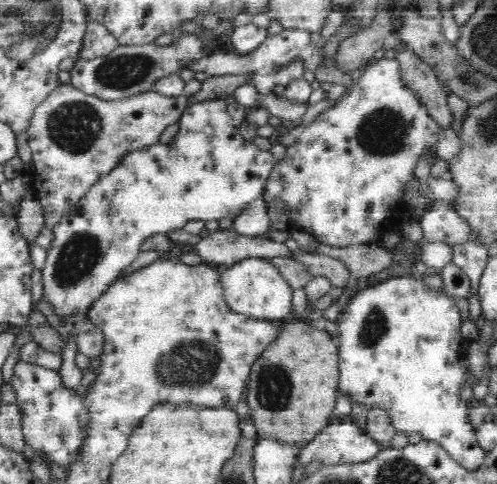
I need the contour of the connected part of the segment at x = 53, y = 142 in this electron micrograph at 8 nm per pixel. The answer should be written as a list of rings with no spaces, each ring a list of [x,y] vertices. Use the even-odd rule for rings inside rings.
[[[60,84],[58,87],[55,87],[54,91],[50,92],[50,95],[35,108],[34,118],[32,118],[32,128],[28,130],[27,141],[33,154],[33,192],[38,194],[40,205],[43,206],[45,226],[50,228],[50,230],[53,230],[53,228],[58,224],[58,221],[65,216],[68,208],[72,205],[76,205],[80,200],[82,200],[82,198],[88,194],[90,188],[94,188],[94,186],[100,182],[101,178],[104,178],[106,175],[112,173],[122,160],[124,160],[131,152],[141,151],[145,148],[150,148],[154,145],[160,144],[161,136],[164,132],[166,132],[166,128],[172,124],[179,123],[181,117],[185,114],[188,108],[186,103],[186,97],[167,98],[166,96],[162,96],[162,94],[157,94],[153,90],[135,96],[128,96],[127,98],[121,100],[104,101],[94,96],[86,95],[84,92],[78,91],[70,84]]]

